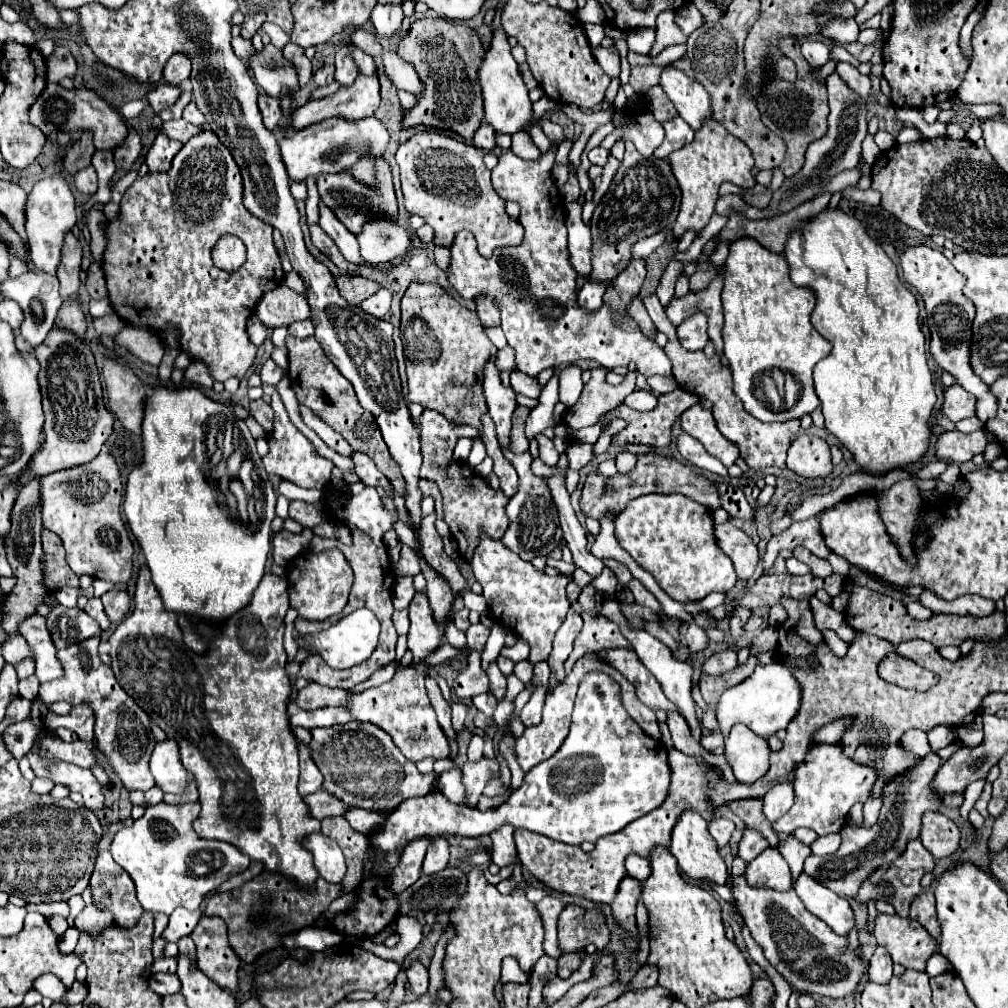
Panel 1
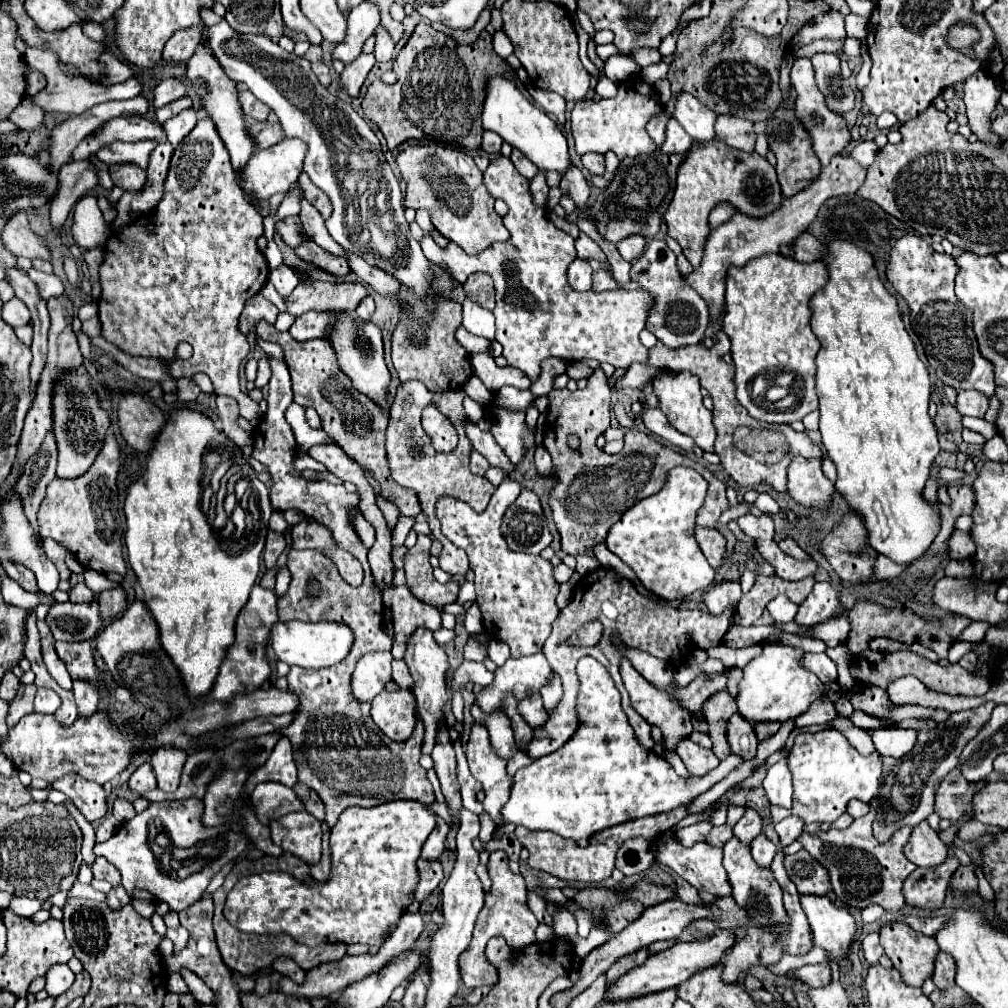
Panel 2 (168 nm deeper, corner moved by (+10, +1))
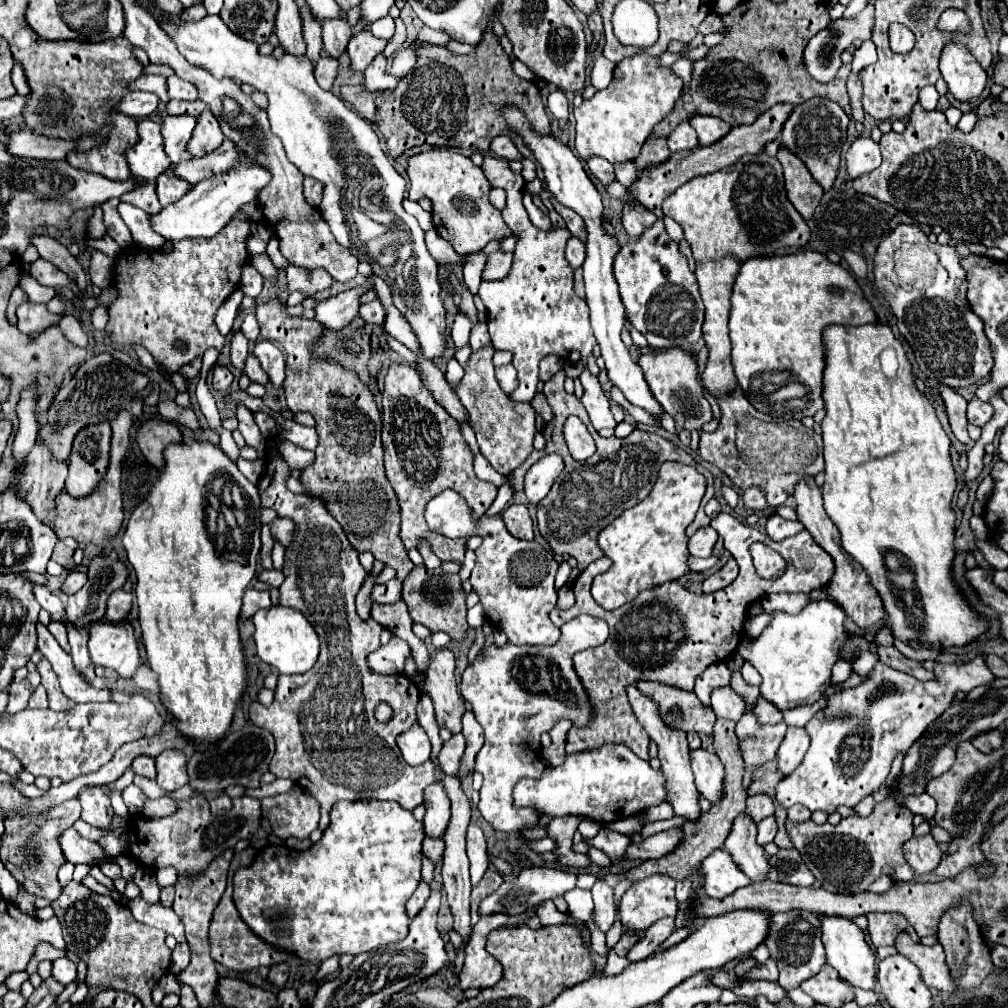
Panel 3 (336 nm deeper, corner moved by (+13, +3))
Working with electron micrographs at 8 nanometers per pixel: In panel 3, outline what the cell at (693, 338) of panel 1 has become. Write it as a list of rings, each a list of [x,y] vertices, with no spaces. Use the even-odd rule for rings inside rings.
[[[662,219],[646,227],[640,237],[628,241],[618,251],[614,275],[620,285],[626,317],[648,339],[650,347],[690,349],[702,337],[704,305],[698,293],[696,275],[688,269],[688,259],[680,253],[678,243],[666,233]]]

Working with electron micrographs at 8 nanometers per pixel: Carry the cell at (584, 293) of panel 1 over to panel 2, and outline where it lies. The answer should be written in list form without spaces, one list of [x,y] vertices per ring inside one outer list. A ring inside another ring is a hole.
[[[575,259],[567,271],[567,279],[569,279],[569,285],[575,289],[575,291],[591,291],[591,285],[593,285],[593,277],[591,277],[591,267],[587,261],[583,259]]]

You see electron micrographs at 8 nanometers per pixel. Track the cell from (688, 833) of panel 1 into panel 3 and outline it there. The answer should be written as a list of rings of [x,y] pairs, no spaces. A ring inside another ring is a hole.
[[[716,849],[712,855],[708,855],[702,861],[700,871],[704,873],[704,891],[708,897],[714,899],[724,899],[732,895],[736,889],[752,883],[740,871],[740,867],[736,867],[732,855],[728,855],[728,851],[724,849]]]

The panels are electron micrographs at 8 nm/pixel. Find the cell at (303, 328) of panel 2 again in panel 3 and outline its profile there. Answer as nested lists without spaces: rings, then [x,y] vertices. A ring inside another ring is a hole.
[[[374,273],[368,275],[364,285],[348,289],[348,291],[342,291],[342,293],[338,293],[338,295],[326,299],[326,301],[320,301],[316,305],[316,317],[314,319],[318,323],[334,329],[334,331],[340,331],[344,325],[348,325],[358,315],[360,295],[374,289],[372,279],[374,279]]]

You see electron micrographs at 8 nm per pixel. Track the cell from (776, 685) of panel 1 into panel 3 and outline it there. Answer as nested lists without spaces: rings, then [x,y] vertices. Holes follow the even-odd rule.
[[[830,599],[810,601],[796,615],[788,615],[784,611],[774,611],[772,621],[766,625],[766,629],[760,633],[760,637],[752,645],[740,645],[738,647],[738,653],[748,663],[752,663],[758,669],[758,673],[762,675],[760,693],[768,701],[776,703],[776,707],[780,711],[796,707],[796,705],[808,705],[808,703],[814,703],[822,697],[824,689],[828,687],[828,683],[832,679],[832,665],[842,657],[844,643],[848,639],[852,639],[852,633],[844,627],[844,619],[846,619],[846,613],[836,601],[830,601]]]

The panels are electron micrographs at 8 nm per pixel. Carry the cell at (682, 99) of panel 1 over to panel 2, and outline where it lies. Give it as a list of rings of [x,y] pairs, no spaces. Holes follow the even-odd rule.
[[[679,93],[675,99],[675,111],[673,111],[673,119],[677,119],[681,123],[681,127],[699,141],[709,141],[715,137],[713,125],[717,115],[711,113],[711,109],[707,109],[699,99],[695,99],[689,93]]]

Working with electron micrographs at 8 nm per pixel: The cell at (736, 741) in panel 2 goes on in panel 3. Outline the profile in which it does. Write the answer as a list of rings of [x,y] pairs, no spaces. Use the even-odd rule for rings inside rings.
[[[718,687],[712,691],[710,697],[716,717],[740,721],[740,717],[744,715],[744,699],[738,693],[734,693],[732,687]]]

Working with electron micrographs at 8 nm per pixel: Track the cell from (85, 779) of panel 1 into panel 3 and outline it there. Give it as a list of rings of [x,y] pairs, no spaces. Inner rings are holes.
[[[86,787],[84,791],[80,791],[78,795],[80,803],[82,803],[82,821],[108,831],[112,825],[112,817],[114,817],[114,809],[110,805],[110,799],[104,795],[104,791],[100,787]]]

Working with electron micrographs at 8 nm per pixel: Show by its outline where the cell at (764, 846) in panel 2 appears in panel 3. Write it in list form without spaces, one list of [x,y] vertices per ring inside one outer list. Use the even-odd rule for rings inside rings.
[[[770,815],[770,817],[762,819],[762,821],[758,823],[758,843],[760,843],[760,845],[766,845],[766,843],[770,843],[770,841],[774,839],[776,831],[778,831],[776,815]]]

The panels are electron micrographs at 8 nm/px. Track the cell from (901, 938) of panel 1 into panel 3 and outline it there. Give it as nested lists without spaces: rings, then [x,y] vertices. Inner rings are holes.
[[[900,933],[896,939],[896,949],[920,969],[922,981],[928,987],[934,987],[938,991],[948,991],[948,993],[956,989],[950,969],[944,961],[944,949],[940,943],[932,947],[924,947],[922,943],[914,943],[908,937],[908,933]]]

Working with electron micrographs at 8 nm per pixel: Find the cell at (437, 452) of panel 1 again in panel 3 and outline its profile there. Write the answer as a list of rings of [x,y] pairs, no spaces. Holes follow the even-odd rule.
[[[394,363],[386,373],[386,387],[382,393],[382,443],[386,475],[402,509],[402,543],[406,549],[416,549],[420,541],[428,541],[430,549],[442,561],[462,563],[469,538],[450,539],[432,531],[424,519],[426,505],[444,489],[452,489],[466,499],[472,509],[472,519],[480,519],[496,499],[496,487],[492,487],[492,483],[480,483],[474,475],[474,455],[458,423],[434,401],[418,371],[406,363]]]

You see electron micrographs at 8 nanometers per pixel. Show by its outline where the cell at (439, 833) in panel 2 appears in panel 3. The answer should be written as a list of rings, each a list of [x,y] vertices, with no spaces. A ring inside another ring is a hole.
[[[436,781],[424,789],[424,805],[426,805],[424,817],[426,835],[442,837],[450,819],[450,799],[446,795],[442,781]]]

